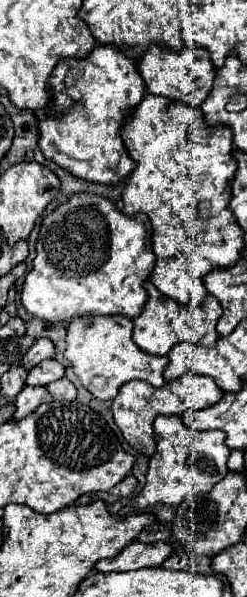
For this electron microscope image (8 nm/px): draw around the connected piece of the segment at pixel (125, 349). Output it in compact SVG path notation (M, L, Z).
M121 315L79 317L67 325L65 357L73 365L73 371L79 377L81 385L95 399L115 399L121 385L133 379L143 379L157 387L165 385L163 371L169 363L167 357L155 357L141 351L131 337L133 337L133 321Z

